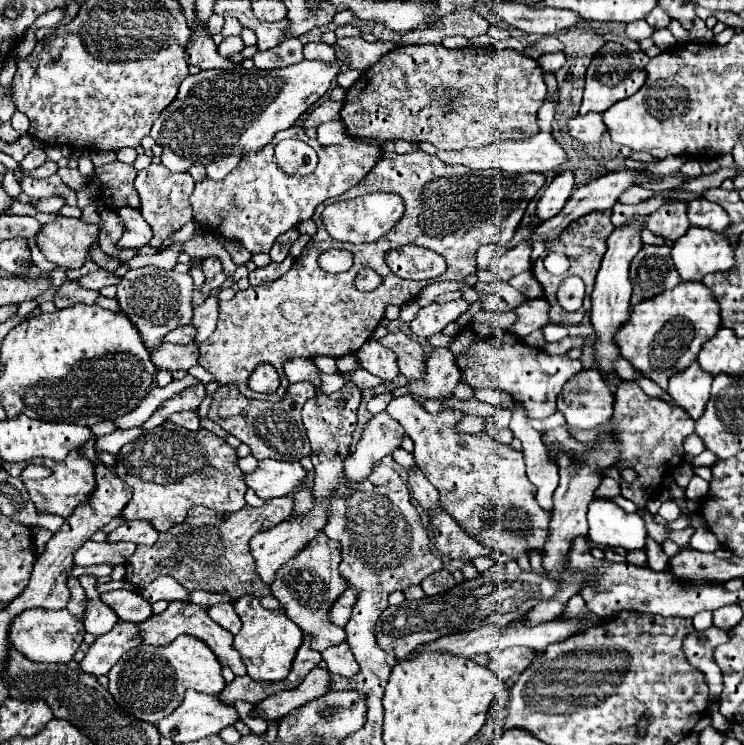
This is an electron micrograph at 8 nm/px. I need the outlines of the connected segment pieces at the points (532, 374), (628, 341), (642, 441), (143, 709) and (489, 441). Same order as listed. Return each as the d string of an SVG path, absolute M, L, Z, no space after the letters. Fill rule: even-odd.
M469 323L453 339L451 351L455 353L465 383L469 383L473 389L489 387L515 395L525 407L529 419L545 419L553 415L557 411L555 399L561 393L563 385L581 371L581 361L569 357L551 357L541 349L521 343L511 333L497 335L491 325Z
M679 283L675 289L663 291L661 295L631 307L629 321L615 333L615 345L619 347L621 357L627 359L635 371L667 389L667 381L685 371L697 359L703 343L707 343L719 327L719 305L711 301L711 293L703 289L703 283Z
M625 381L615 394L614 412L611 421L605 423L605 435L613 435L619 443L619 463L605 471L605 477L613 477L621 481L621 495L631 499L637 507L645 507L647 499L657 495L663 485L665 475L669 475L683 461L683 439L693 433L695 421L687 417L675 403L663 403L661 399L647 397L635 381ZM621 467L633 467L639 477L635 483L623 483L619 471Z
M177 637L173 643L163 647L141 645L139 649L131 649L121 655L107 677L115 703L147 723L157 723L171 715L181 705L185 689L211 695L219 695L225 689L219 661L215 661L211 649L207 649L207 645L197 637Z
M411 395L395 397L387 405L387 413L395 417L405 433L415 443L415 463L423 475L437 487L443 509L481 545L501 551L511 559L529 555L533 549L543 549L551 513L543 513L535 499L535 487L529 485L525 473L523 453L513 451L511 447L499 445L487 433L459 433L455 423L459 421L459 411L445 409L437 415L427 413ZM501 519L513 519L515 525L523 529L503 529ZM521 521L521 523L517 523ZM527 527L527 529L525 529Z

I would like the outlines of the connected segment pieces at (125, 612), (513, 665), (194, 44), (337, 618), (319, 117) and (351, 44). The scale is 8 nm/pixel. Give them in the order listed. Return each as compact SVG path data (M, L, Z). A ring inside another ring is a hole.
M129 589L101 593L101 601L107 603L121 621L141 623L151 617L151 603L139 597L139 593L129 591Z
M509 647L501 651L495 649L489 653L487 669L491 669L499 679L511 679L529 667L531 661L527 661L527 657L531 657L531 649L527 647Z
M195 19L195 37L187 45L187 63L197 65L199 69L233 69L235 67L235 63L231 63L229 59L219 57L211 35L205 35L205 31L199 27L199 19Z
M349 587L349 589L333 603L333 607L331 607L331 621L333 621L335 625L339 625L339 627L345 627L347 621L349 621L349 617L351 617L351 609L353 609L355 601L357 601L357 591L355 591L353 587Z
M323 101L319 107L315 107L307 119L305 119L305 129L309 127L319 127L321 123L325 121L337 121L339 119L339 113L341 113L341 103L335 103L335 101Z
M337 37L335 45L339 45L345 51L347 59L349 59L349 65L353 69L359 69L359 71L369 69L385 53L389 53L389 51L395 49L395 43L391 43L391 41L387 41L387 43L383 43L383 41L367 43L361 37Z

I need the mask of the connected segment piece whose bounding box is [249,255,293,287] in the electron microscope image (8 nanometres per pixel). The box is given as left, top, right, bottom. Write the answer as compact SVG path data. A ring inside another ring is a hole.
M289 255L283 263L271 263L267 267L261 267L261 269L255 269L249 273L249 285L251 287L257 287L257 285L263 285L263 283L269 283L269 281L275 281L279 277L283 277L293 265L293 257Z

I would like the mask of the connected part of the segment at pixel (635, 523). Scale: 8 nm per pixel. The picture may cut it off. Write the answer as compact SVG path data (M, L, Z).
M595 499L589 505L589 539L597 545L623 547L625 551L645 549L647 527L637 513L625 513L609 499Z

